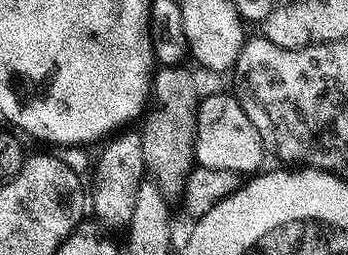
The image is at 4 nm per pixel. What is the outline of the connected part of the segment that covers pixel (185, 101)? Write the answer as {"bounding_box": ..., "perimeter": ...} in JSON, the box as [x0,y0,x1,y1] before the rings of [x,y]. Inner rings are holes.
{"bounding_box":[142,65,201,197],"perimeter":[[[183,65],[160,66],[154,72],[151,80],[153,106],[142,120],[143,165],[150,182],[155,183],[167,197],[182,196],[187,179],[196,166],[195,113],[199,110],[201,91],[195,88],[195,79],[185,68]]]}

